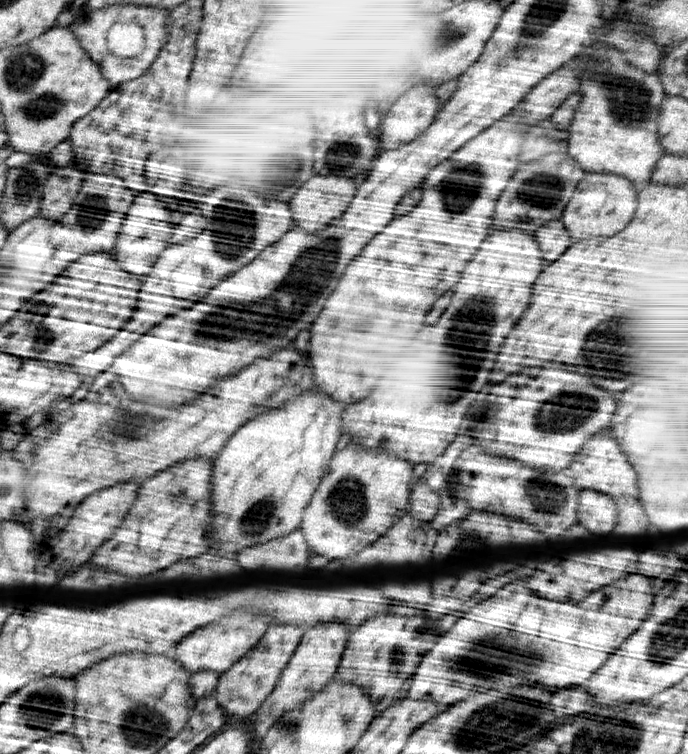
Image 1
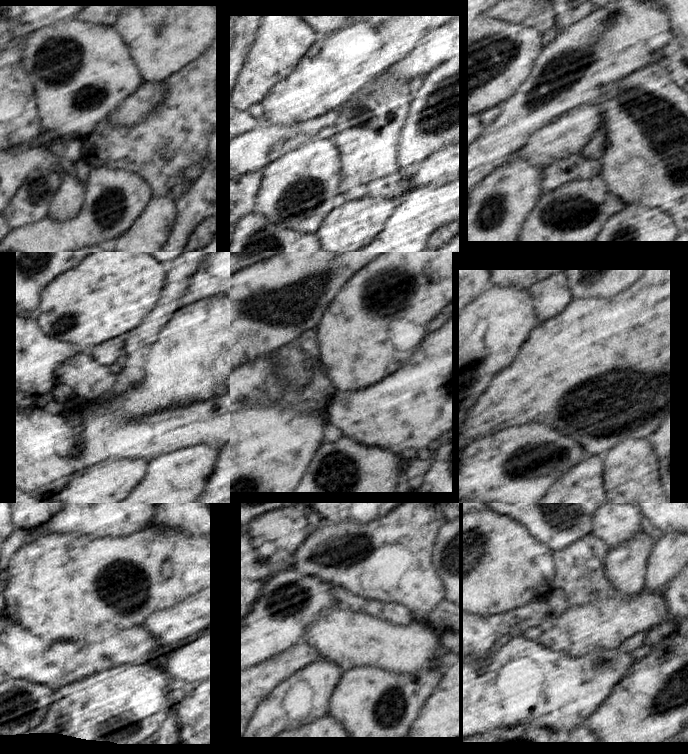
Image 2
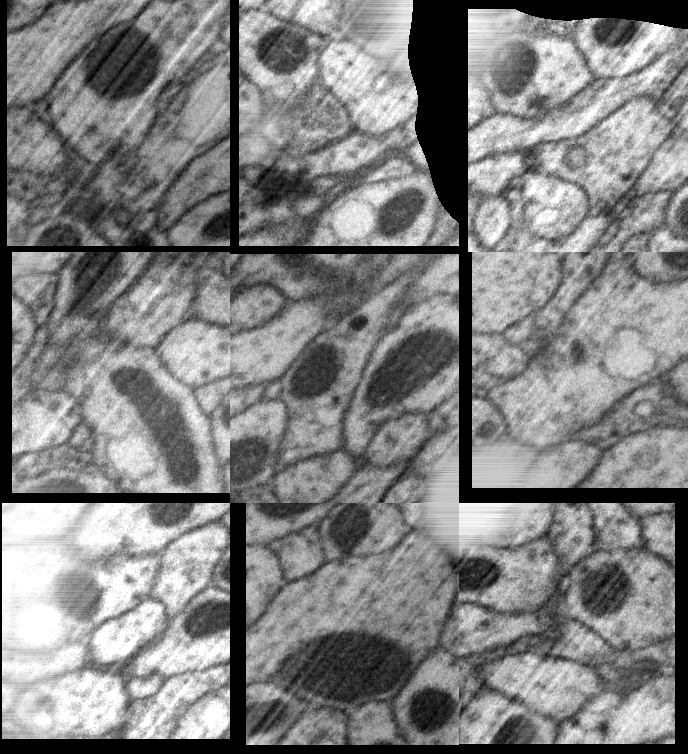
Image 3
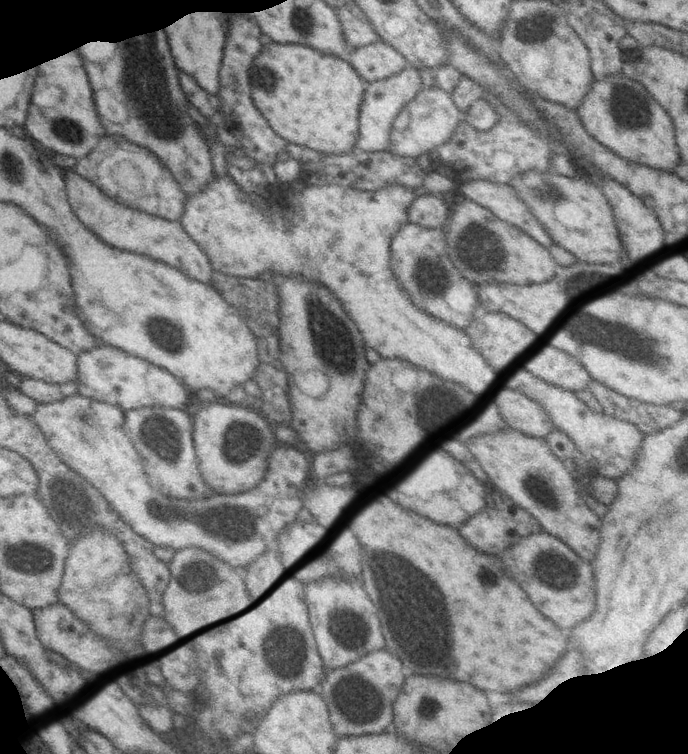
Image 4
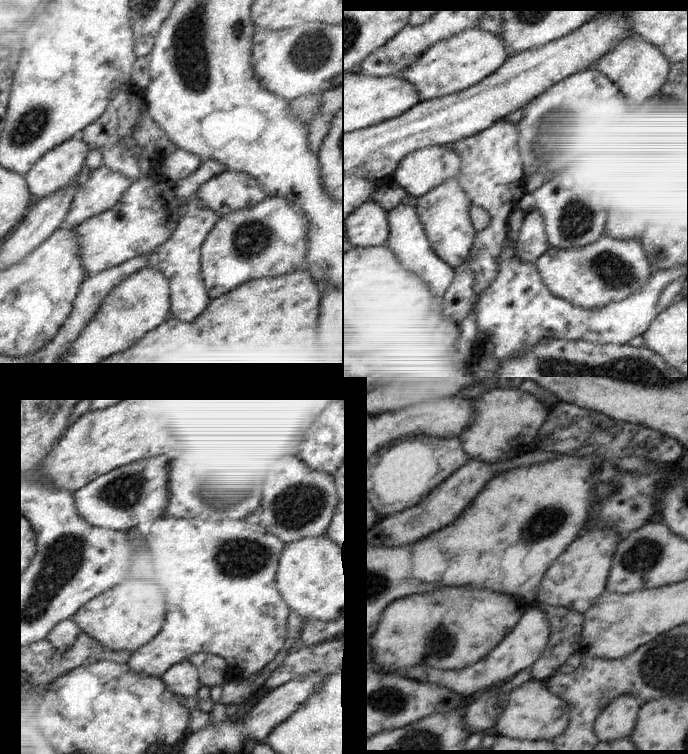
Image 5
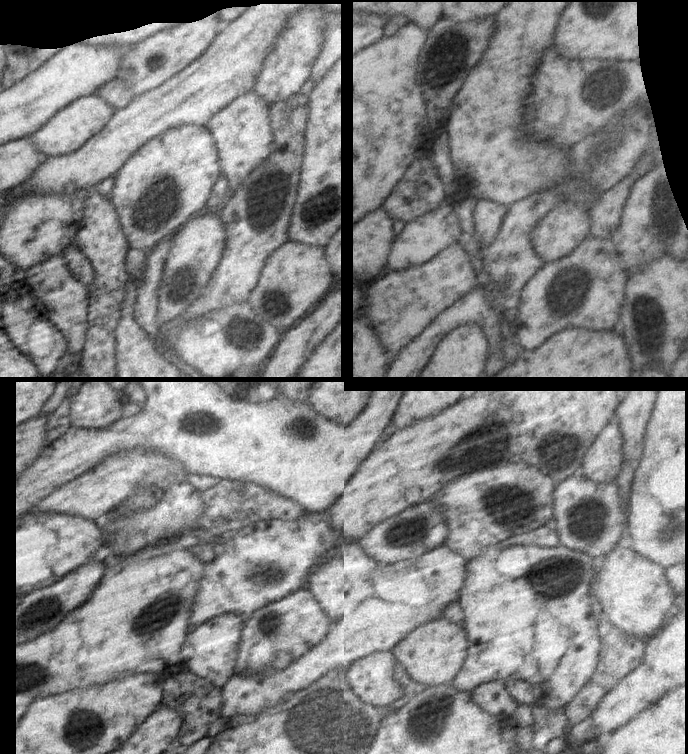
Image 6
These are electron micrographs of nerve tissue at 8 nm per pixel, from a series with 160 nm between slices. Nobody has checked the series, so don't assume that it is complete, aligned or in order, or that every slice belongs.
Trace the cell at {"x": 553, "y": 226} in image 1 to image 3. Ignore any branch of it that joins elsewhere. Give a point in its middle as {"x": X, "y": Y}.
{"x": 301, "y": 554}

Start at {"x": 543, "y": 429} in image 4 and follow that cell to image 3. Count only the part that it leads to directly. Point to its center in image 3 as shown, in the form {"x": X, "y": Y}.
{"x": 408, "y": 491}

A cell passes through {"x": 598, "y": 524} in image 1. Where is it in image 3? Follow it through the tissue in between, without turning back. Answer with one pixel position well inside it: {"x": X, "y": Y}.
{"x": 377, "y": 102}

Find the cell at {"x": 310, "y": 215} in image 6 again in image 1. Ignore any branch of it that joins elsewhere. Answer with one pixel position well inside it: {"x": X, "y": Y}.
{"x": 433, "y": 49}

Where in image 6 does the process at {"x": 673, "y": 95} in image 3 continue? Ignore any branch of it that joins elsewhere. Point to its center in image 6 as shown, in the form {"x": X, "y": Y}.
{"x": 243, "y": 132}

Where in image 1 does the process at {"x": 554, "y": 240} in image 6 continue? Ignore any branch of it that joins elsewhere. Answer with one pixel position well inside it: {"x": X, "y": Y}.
{"x": 539, "y": 192}

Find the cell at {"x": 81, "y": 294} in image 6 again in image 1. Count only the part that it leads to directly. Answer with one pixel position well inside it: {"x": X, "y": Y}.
{"x": 35, "y": 255}

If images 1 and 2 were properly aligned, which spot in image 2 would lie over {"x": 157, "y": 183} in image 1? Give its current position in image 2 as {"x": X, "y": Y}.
{"x": 176, "y": 180}

